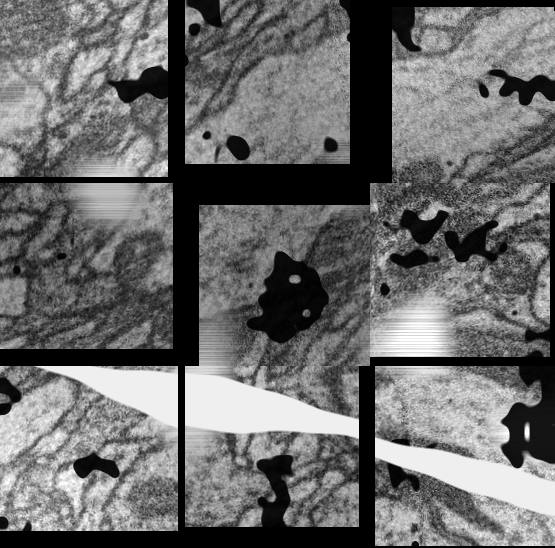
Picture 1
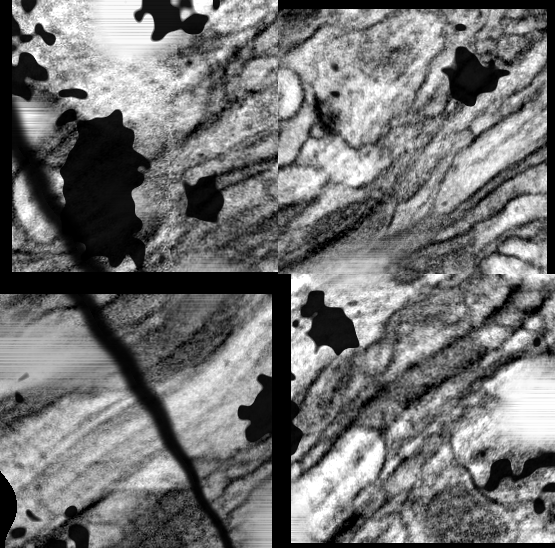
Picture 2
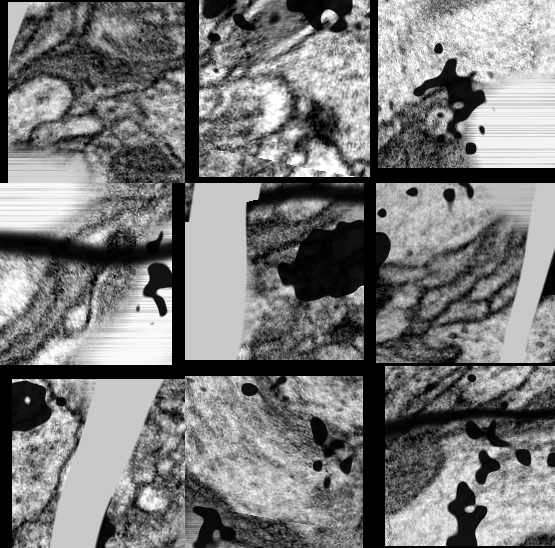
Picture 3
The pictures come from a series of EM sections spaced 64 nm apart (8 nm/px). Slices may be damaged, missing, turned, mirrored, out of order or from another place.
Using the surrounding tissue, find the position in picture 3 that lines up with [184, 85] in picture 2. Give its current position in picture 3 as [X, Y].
[340, 486]

